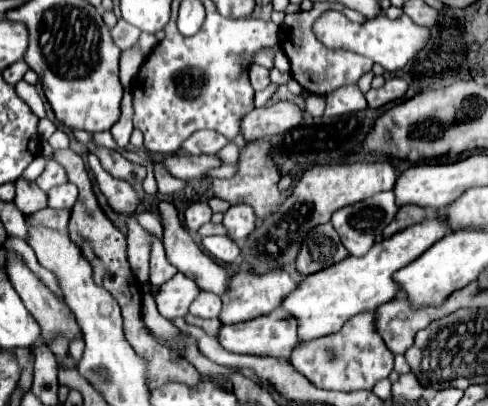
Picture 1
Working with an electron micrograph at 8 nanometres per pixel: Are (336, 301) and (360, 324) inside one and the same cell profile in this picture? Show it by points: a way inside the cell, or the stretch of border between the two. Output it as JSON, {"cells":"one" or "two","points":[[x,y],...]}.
{"cells":"two","points":[[299,344],[337,333],[342,329],[344,323],[348,322],[348,319],[361,312],[371,311],[374,313]]}

